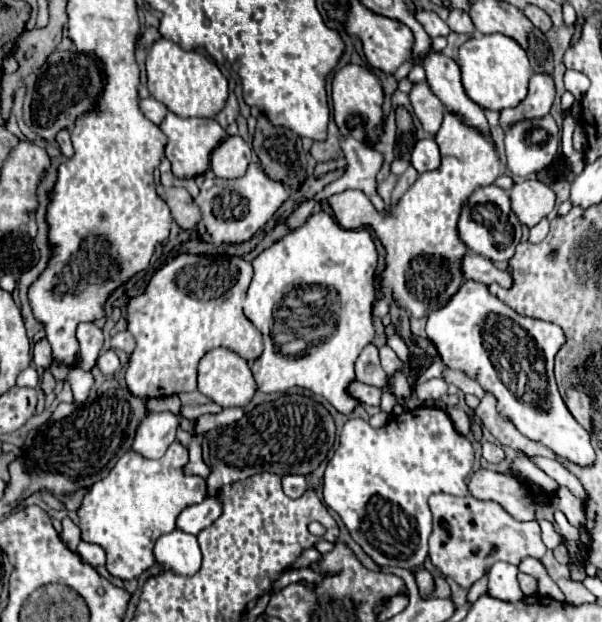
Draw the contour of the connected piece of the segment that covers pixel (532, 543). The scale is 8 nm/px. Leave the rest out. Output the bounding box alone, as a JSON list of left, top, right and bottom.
[430,493,546,589]

